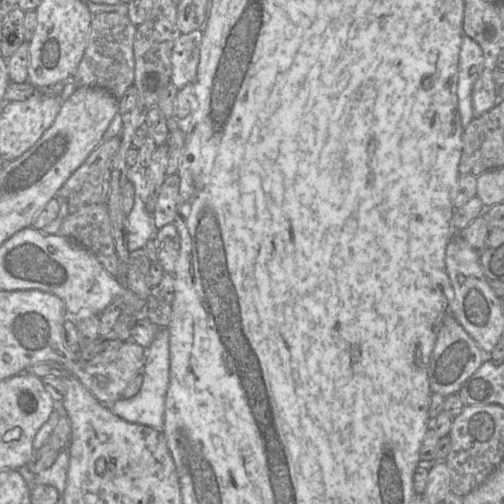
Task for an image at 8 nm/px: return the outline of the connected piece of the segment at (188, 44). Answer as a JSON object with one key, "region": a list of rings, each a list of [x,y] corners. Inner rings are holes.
{"region":[[[196,29],[188,34],[181,34],[173,46],[171,83],[178,90],[188,83],[194,83],[200,61],[202,38],[203,32]]]}

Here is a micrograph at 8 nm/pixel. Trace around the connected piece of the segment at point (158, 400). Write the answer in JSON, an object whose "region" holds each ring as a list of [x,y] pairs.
{"region":[[[160,328],[150,346],[146,349],[146,361],[142,370],[143,383],[139,392],[130,398],[121,398],[107,405],[122,419],[162,430],[164,424],[165,400],[170,382],[170,345],[169,331]]]}

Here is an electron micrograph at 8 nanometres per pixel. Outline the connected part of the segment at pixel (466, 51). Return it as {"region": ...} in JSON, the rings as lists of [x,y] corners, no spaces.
{"region":[[[464,34],[459,54],[457,84],[458,108],[463,128],[475,118],[472,91],[483,65],[482,48],[475,40]]]}

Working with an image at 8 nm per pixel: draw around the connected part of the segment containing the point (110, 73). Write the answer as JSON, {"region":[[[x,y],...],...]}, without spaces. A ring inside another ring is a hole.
{"region":[[[116,12],[92,14],[90,33],[84,55],[70,80],[77,88],[99,87],[109,91],[117,99],[134,84],[134,40],[137,26],[127,15]]]}

